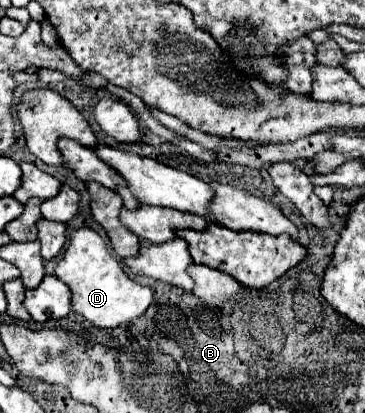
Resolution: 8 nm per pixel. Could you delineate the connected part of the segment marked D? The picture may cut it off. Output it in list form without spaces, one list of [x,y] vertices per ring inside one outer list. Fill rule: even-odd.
[[[77,229],[71,233],[71,243],[59,261],[55,275],[71,289],[73,293],[73,311],[83,315],[95,327],[119,327],[141,317],[153,303],[153,291],[125,275],[115,255],[109,251],[105,239],[89,229]]]

